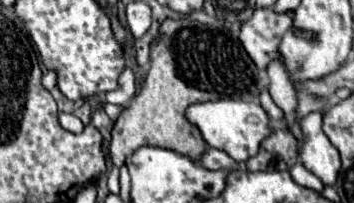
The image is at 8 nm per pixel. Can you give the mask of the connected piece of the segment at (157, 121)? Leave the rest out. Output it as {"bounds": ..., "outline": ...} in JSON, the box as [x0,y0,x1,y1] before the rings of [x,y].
{"bounds":[109,18,255,166],"outline":[[[169,18],[161,24],[159,40],[153,40],[151,46],[151,68],[145,84],[131,104],[123,108],[113,128],[109,152],[115,166],[121,166],[127,156],[145,144],[171,148],[189,158],[199,158],[207,144],[199,134],[199,128],[187,122],[187,106],[219,98],[243,100],[255,90],[255,64],[241,42],[227,30],[219,30],[217,36],[217,30],[193,18]]]}

